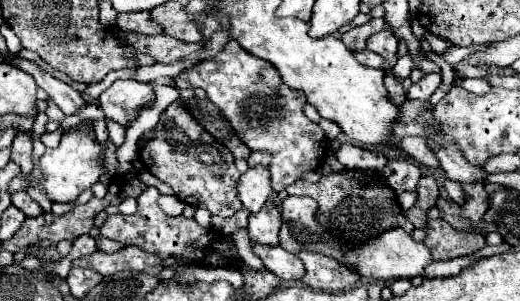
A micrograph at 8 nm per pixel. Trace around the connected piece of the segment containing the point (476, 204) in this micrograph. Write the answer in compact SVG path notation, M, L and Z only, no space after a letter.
M464 183L461 187L469 195L468 200L462 206L462 216L466 216L470 220L480 220L484 216L484 212L489 208L489 195L484 190L483 184Z

